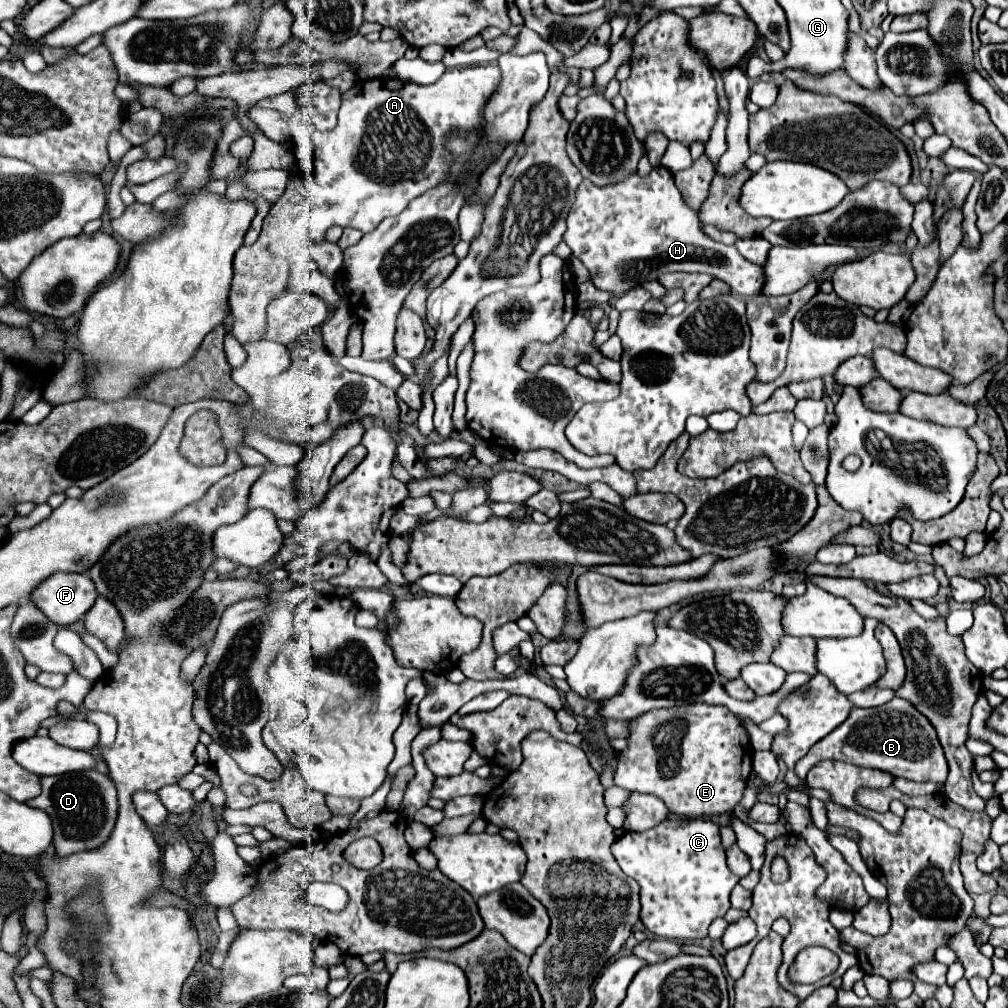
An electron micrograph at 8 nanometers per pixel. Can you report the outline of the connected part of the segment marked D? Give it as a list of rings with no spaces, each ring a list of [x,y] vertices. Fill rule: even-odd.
[[[79,771],[67,775],[41,777],[41,795],[27,801],[27,805],[43,809],[53,821],[53,847],[57,857],[67,857],[79,851],[101,847],[111,835],[117,821],[117,791],[113,781],[99,771]]]

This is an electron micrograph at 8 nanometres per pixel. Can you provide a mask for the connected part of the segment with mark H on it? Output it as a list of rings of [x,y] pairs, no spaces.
[[[665,167],[653,169],[647,177],[625,177],[613,185],[595,185],[583,179],[575,195],[563,241],[589,269],[589,281],[595,289],[621,297],[625,291],[653,281],[661,273],[685,271],[711,273],[741,297],[761,293],[765,285],[763,267],[743,259],[733,245],[717,243],[705,235],[697,213],[683,205],[673,175]]]

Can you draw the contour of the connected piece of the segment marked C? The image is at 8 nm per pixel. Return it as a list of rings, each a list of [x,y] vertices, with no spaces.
[[[667,819],[655,829],[643,833],[629,831],[611,847],[619,867],[633,877],[641,887],[641,921],[657,937],[693,941],[707,937],[707,927],[715,917],[723,917],[729,905],[729,893],[739,879],[725,863],[725,849],[721,845],[719,827],[709,819]]]

